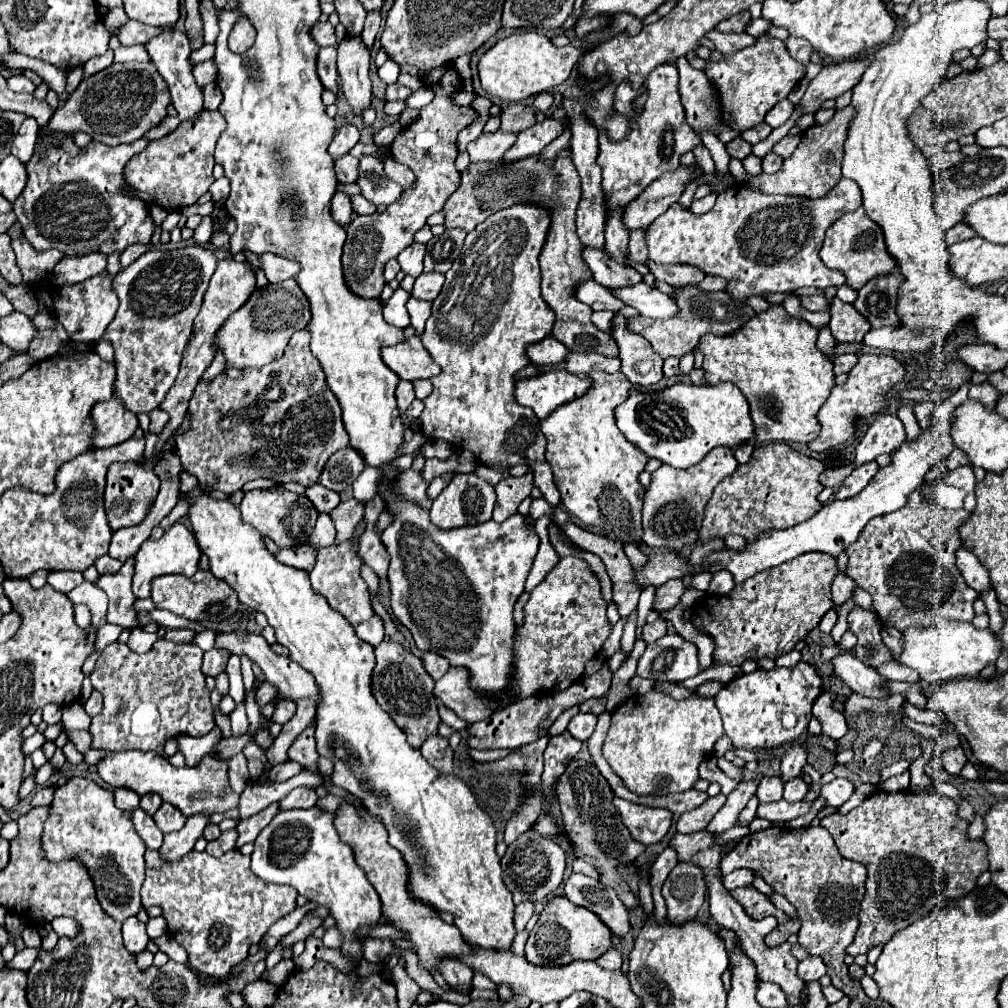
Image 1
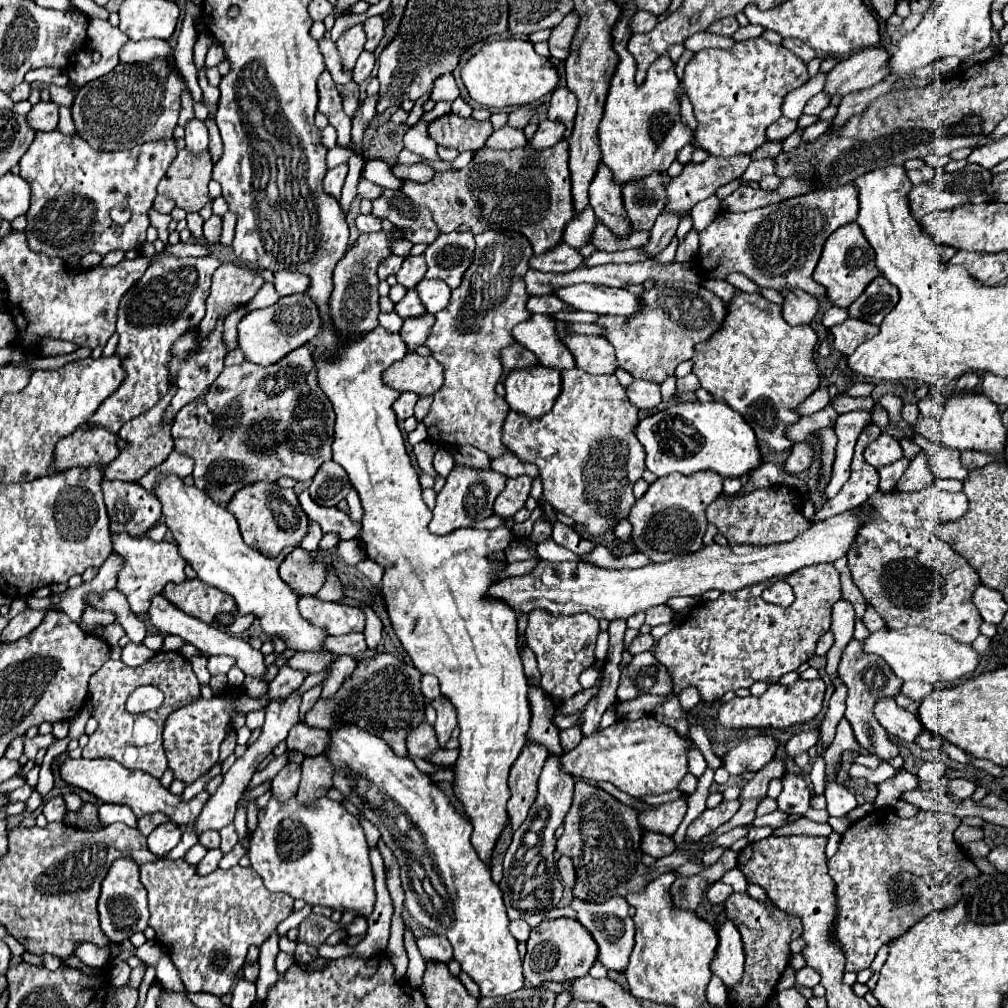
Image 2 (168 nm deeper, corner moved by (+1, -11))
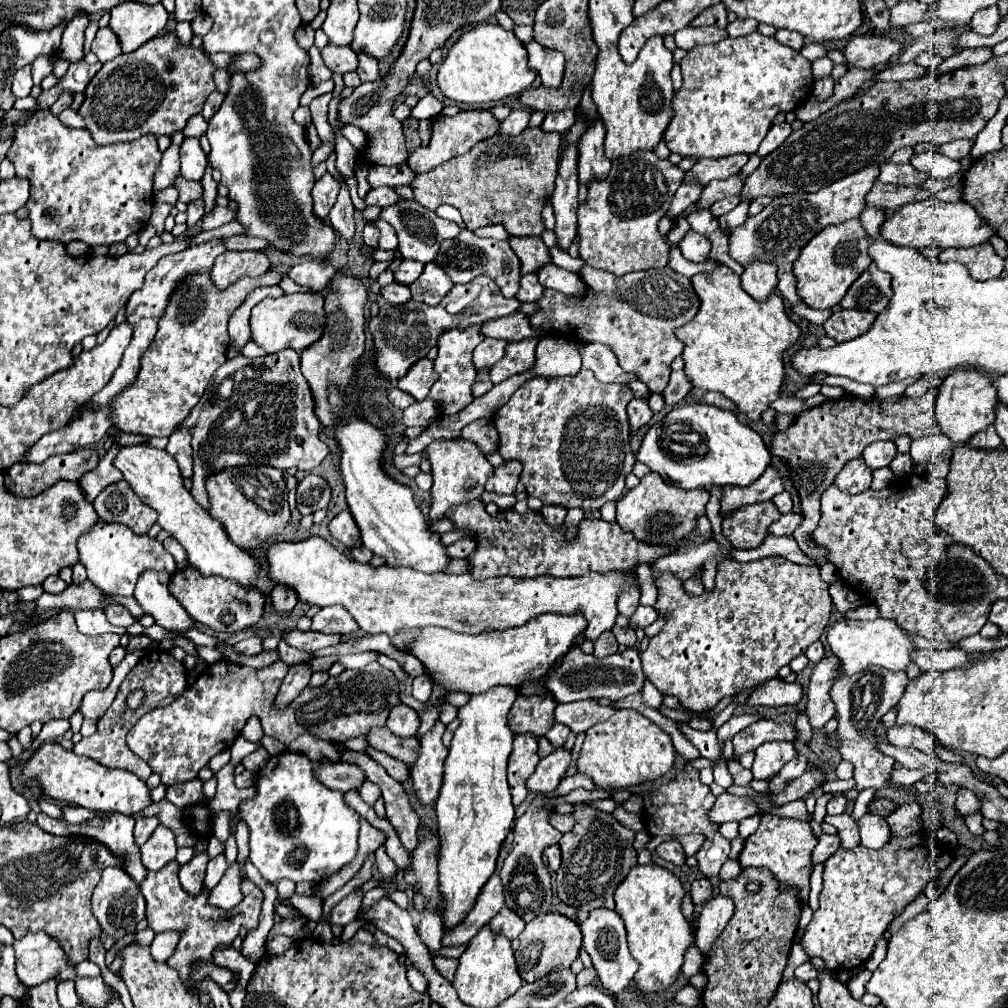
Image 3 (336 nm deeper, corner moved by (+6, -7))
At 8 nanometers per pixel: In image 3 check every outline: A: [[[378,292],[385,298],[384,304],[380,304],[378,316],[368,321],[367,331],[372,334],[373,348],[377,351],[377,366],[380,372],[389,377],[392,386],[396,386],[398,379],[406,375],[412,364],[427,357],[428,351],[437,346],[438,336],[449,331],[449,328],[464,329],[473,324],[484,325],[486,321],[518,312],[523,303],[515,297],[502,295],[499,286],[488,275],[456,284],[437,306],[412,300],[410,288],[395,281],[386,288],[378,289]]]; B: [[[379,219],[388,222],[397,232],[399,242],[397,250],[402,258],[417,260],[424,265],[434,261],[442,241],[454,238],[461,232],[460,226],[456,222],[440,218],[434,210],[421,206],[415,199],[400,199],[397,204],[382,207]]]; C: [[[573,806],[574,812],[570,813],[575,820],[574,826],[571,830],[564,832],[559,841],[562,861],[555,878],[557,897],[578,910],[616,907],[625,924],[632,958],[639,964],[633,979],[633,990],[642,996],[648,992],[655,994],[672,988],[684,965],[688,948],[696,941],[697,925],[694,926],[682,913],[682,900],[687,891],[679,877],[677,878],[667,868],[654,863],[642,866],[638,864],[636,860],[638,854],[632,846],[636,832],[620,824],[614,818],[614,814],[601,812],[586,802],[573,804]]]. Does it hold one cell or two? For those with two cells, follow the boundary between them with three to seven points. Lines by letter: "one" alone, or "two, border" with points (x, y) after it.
A: two, border (411, 299), (397, 305), (385, 300)
B: one
C: two, border (638, 864), (629, 871), (613, 891), (615, 906)

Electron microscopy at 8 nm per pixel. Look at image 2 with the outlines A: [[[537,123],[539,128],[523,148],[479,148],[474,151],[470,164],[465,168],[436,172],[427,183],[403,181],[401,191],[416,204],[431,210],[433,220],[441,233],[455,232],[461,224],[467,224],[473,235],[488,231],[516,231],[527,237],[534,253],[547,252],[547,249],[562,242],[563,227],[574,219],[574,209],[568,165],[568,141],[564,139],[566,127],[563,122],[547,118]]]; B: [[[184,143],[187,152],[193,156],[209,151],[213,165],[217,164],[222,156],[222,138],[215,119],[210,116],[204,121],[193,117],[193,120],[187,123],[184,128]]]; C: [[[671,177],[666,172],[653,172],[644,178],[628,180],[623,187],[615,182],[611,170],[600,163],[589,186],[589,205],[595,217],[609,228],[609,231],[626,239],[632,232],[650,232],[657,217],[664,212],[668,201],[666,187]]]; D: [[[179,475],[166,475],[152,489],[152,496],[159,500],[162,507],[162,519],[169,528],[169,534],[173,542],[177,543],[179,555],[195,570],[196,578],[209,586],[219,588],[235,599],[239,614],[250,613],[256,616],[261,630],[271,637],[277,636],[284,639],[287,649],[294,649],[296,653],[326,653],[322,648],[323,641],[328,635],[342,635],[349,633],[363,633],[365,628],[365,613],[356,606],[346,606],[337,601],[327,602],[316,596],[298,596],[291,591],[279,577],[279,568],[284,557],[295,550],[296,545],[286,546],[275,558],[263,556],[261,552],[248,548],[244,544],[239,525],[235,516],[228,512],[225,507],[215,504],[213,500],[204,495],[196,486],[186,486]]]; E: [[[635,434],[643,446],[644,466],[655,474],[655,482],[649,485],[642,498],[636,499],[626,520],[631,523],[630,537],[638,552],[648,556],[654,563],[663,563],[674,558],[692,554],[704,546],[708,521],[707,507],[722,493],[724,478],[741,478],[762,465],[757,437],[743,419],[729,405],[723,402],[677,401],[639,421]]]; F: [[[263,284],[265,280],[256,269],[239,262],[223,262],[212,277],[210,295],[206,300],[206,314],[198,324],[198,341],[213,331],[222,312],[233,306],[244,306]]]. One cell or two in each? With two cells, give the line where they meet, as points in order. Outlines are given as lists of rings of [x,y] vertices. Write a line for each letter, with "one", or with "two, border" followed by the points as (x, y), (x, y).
A: two, border (563, 139), (560, 139), (551, 147), (542, 149), (535, 149), (527, 145)
B: two, border (204, 121), (209, 136), (208, 150)
C: two, border (622, 187), (623, 212), (629, 224), (630, 232)
D: two, border (300, 597), (297, 601), (298, 613), (308, 622), (322, 628), (328, 634)
E: two, border (658, 477), (674, 472), (690, 475), (697, 471), (710, 470), (722, 479)
F: one

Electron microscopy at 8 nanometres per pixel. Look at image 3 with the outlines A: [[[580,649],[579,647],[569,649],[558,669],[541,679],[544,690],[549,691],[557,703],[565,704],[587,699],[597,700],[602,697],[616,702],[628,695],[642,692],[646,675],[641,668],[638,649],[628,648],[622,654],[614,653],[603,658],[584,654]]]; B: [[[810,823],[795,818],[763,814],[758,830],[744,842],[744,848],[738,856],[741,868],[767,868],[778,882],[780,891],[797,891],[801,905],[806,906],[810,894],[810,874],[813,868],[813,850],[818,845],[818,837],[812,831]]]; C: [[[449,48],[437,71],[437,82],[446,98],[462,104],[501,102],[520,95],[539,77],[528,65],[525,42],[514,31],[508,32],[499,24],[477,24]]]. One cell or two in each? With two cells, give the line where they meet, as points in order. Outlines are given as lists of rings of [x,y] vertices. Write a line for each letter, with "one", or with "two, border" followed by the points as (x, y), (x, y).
A: one
B: one
C: one

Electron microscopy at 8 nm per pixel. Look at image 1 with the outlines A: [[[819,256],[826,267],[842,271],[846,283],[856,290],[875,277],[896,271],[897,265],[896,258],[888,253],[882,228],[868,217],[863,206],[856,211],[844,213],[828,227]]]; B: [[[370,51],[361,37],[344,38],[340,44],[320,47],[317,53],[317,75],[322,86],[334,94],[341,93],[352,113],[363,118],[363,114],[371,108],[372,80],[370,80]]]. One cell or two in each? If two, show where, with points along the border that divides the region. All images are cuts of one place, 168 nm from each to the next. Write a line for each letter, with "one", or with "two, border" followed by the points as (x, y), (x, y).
A: one
B: two, border (337, 46), (336, 70), (340, 92)

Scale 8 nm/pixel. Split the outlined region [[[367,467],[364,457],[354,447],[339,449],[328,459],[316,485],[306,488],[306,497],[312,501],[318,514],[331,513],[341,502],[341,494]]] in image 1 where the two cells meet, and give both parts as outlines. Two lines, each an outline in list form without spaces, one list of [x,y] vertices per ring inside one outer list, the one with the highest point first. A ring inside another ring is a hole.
[[[348,446],[339,449],[328,459],[319,482],[341,495],[344,490],[351,488],[352,483],[356,481],[365,467],[367,465],[362,453],[354,447]]]
[[[320,482],[316,483],[316,485],[311,485],[305,491],[306,497],[308,497],[309,501],[312,501],[318,514],[331,513],[342,500],[337,491],[324,487]]]

